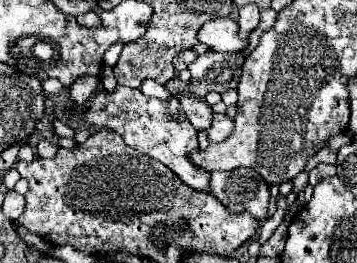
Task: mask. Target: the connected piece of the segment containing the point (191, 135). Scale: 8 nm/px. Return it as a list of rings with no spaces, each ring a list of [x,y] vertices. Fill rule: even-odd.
[[[117,84],[113,92],[97,92],[85,108],[67,108],[65,118],[71,122],[79,124],[91,124],[97,128],[107,128],[125,140],[127,146],[135,148],[141,154],[147,154],[159,162],[163,162],[167,168],[171,168],[187,186],[207,192],[209,188],[209,172],[195,168],[187,154],[191,150],[197,150],[197,130],[185,122],[185,112],[179,106],[179,98],[171,96],[169,100],[157,100],[157,98],[147,98],[143,96],[137,88],[125,88]]]

